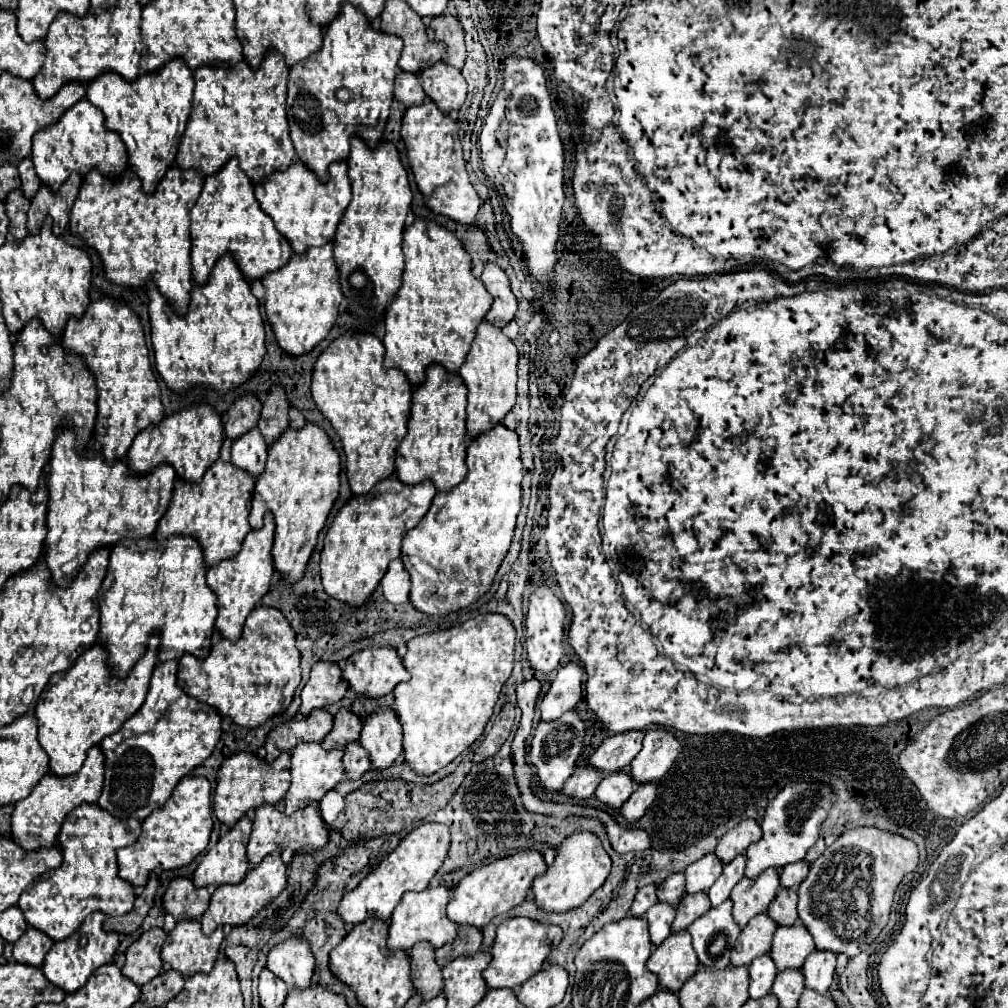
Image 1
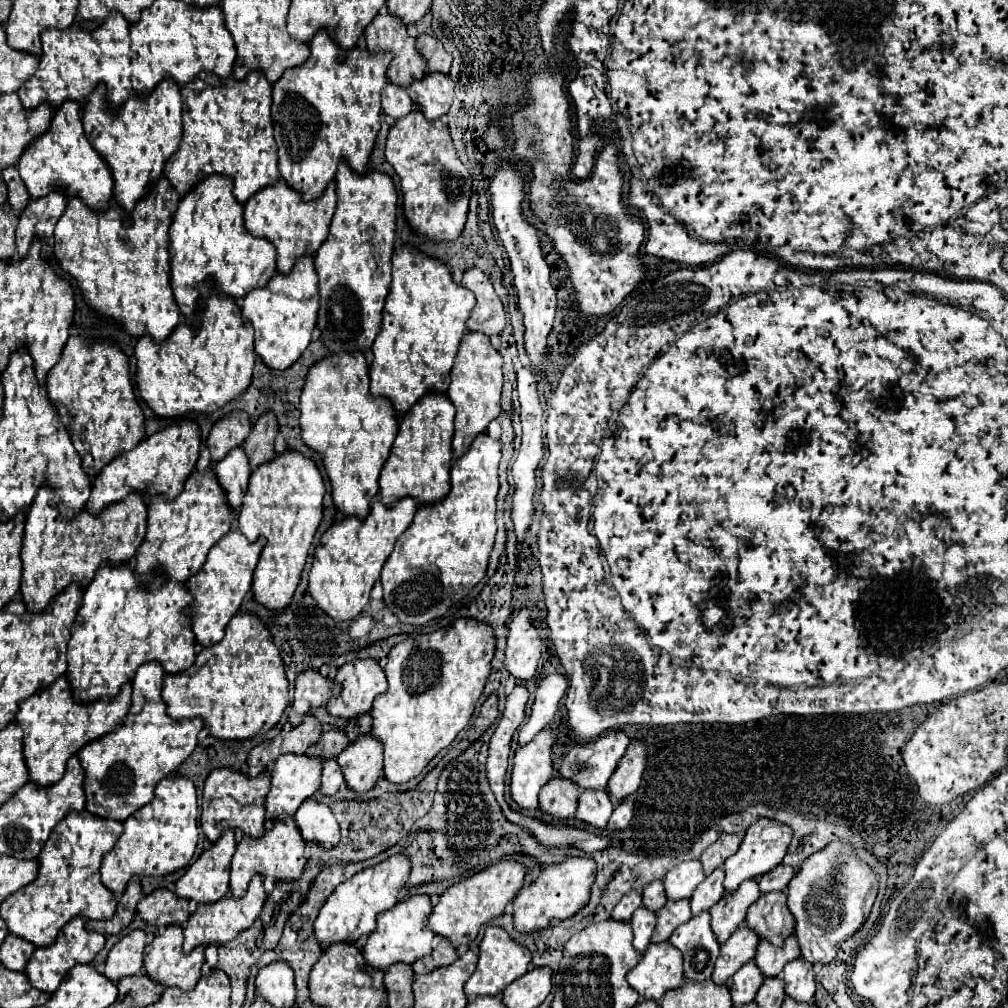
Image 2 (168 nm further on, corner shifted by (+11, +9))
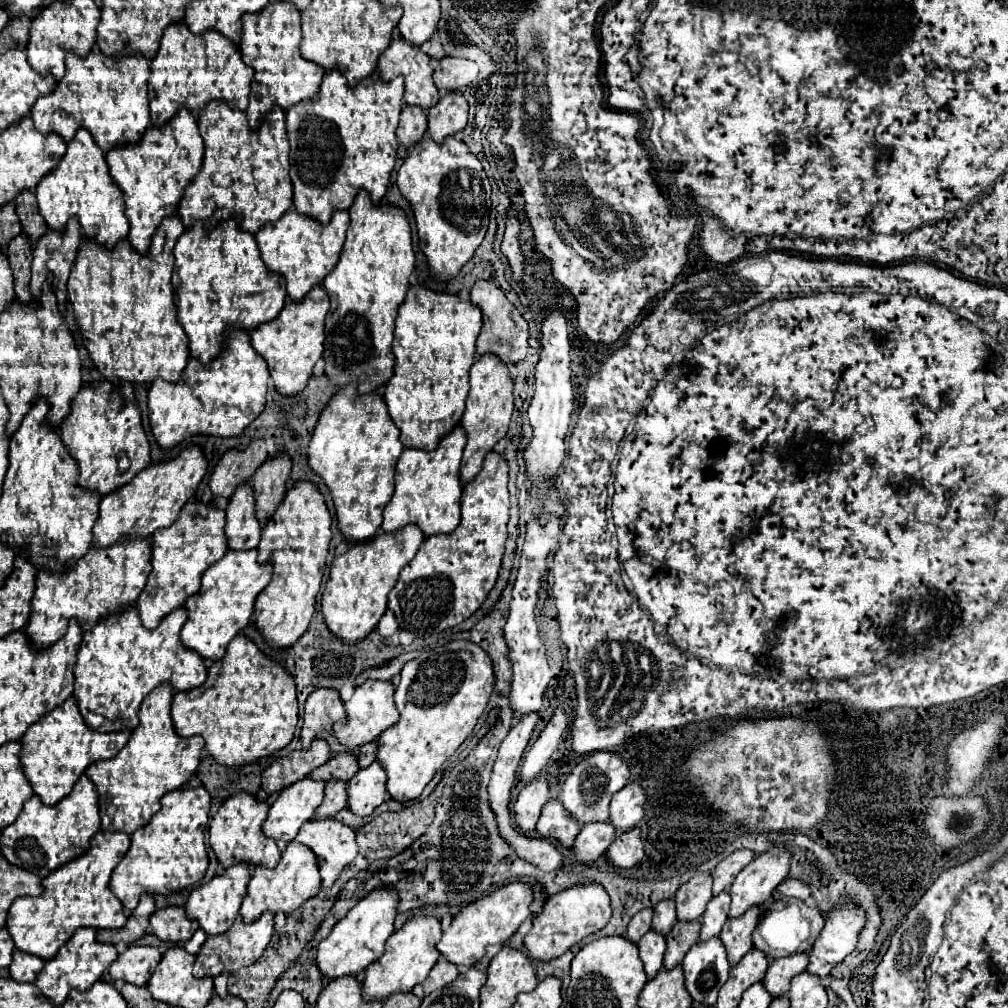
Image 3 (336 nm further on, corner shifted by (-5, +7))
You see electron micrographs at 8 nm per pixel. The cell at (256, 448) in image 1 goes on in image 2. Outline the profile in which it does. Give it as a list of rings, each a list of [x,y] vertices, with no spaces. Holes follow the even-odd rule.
[[[234,448],[232,452],[228,452],[228,456],[214,466],[214,474],[226,492],[228,506],[234,510],[234,514],[238,514],[250,478],[250,464],[244,456],[244,450]]]

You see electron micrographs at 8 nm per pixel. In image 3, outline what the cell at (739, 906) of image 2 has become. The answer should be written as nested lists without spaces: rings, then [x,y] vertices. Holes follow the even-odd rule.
[[[752,906],[752,910],[744,912],[740,918],[728,918],[722,932],[720,940],[726,946],[728,960],[730,964],[738,964],[740,958],[752,948],[752,932],[756,928],[756,922],[760,920],[760,906]]]

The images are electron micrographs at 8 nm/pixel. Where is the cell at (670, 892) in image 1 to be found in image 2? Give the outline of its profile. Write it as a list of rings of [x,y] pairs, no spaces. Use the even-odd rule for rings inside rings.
[[[654,880],[654,882],[650,882],[644,888],[644,892],[642,892],[642,904],[644,904],[644,908],[648,908],[652,912],[658,912],[666,904],[664,886],[662,886],[660,880]]]

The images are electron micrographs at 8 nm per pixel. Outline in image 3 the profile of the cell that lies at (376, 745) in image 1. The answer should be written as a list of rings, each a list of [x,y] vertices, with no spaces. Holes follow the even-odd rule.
[[[374,760],[368,768],[360,768],[348,782],[348,808],[358,816],[370,816],[376,806],[386,802],[386,774]]]

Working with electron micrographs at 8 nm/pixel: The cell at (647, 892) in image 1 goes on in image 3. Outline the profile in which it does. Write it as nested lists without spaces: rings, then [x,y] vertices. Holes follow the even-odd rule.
[[[644,908],[630,920],[626,938],[632,942],[638,942],[650,928],[652,928],[652,908]]]

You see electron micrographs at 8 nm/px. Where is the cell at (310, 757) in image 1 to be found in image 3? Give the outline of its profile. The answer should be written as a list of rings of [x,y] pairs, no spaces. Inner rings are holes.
[[[310,776],[286,786],[268,812],[262,826],[264,834],[274,840],[294,840],[300,826],[314,816],[316,808],[324,800],[324,786],[326,782],[316,782]]]

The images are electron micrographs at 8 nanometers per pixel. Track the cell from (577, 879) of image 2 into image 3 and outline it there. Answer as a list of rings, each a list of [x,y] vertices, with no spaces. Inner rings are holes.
[[[596,882],[574,884],[562,892],[552,894],[552,898],[546,900],[542,912],[536,914],[532,920],[532,930],[524,938],[524,946],[532,958],[538,958],[538,960],[558,958],[570,946],[578,944],[584,936],[604,928],[610,920],[610,914],[612,914],[610,898],[608,898],[608,892],[604,890],[604,886],[600,886]]]

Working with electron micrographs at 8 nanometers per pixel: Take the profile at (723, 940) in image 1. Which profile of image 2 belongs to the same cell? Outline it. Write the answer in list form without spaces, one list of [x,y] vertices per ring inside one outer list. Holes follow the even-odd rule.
[[[710,914],[694,916],[670,936],[670,944],[684,956],[684,978],[692,982],[704,982],[710,978],[714,962],[720,952],[720,944],[710,928]]]

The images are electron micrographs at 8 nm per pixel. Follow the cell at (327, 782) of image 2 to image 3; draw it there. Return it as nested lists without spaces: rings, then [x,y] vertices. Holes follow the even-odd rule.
[[[326,782],[326,796],[324,796],[324,802],[318,806],[316,814],[334,816],[346,806],[346,802],[348,802],[348,784],[346,782]]]

